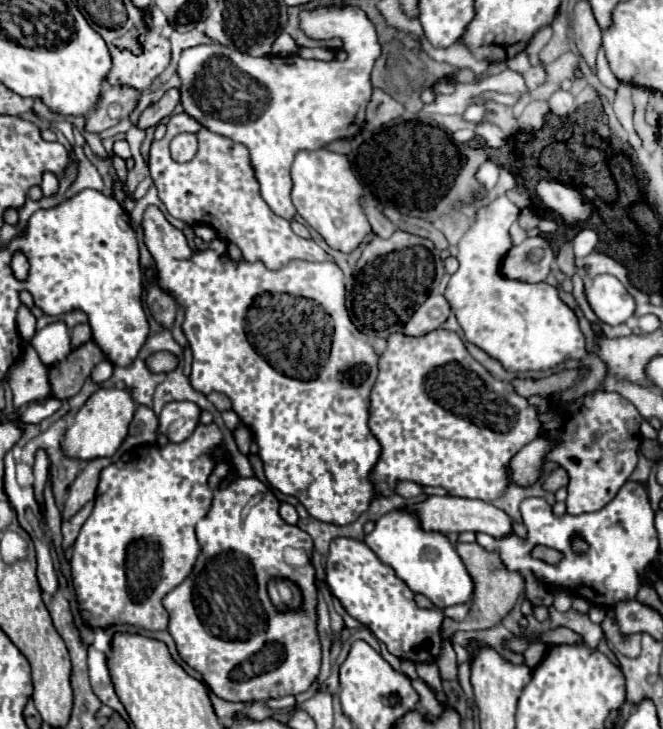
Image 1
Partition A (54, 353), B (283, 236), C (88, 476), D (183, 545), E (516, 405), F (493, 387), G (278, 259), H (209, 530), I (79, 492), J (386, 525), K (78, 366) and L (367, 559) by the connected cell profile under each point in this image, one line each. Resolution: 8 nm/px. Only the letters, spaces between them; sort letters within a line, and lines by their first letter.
A
B G
C I
D
E F
H
J
K
L

